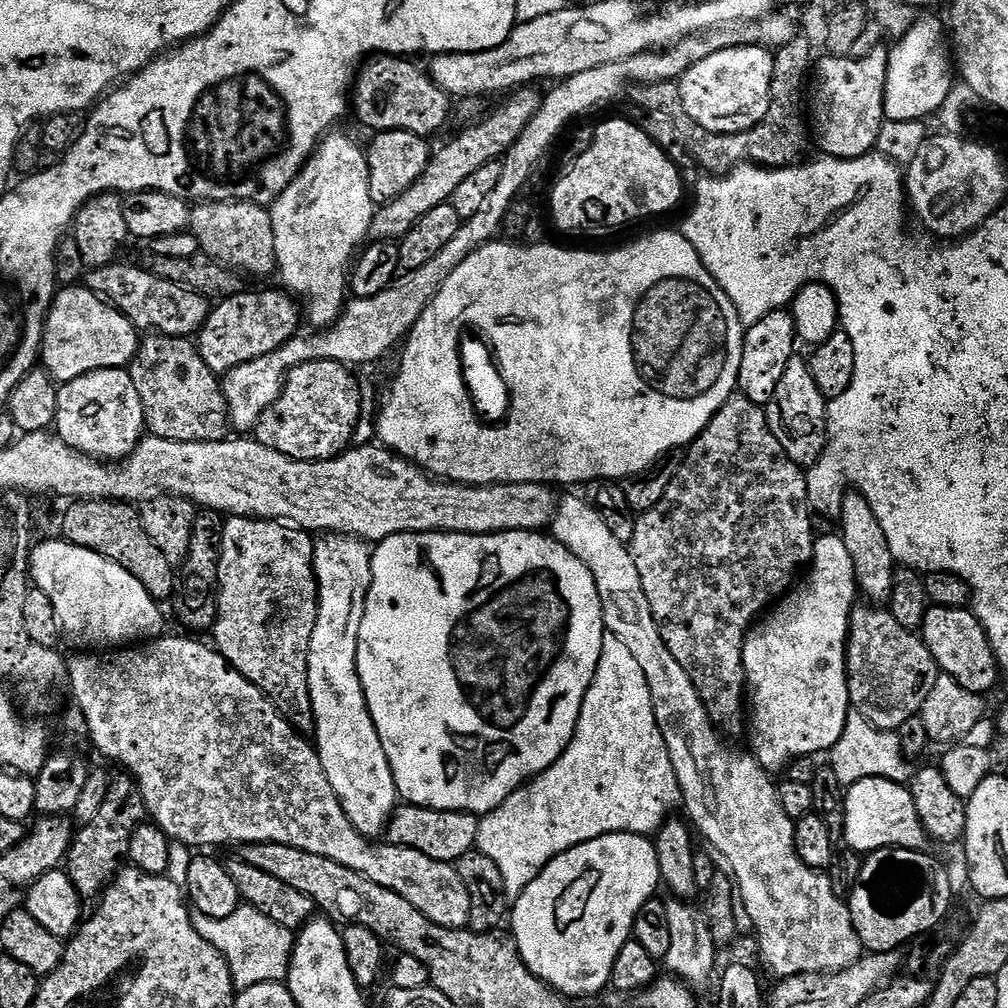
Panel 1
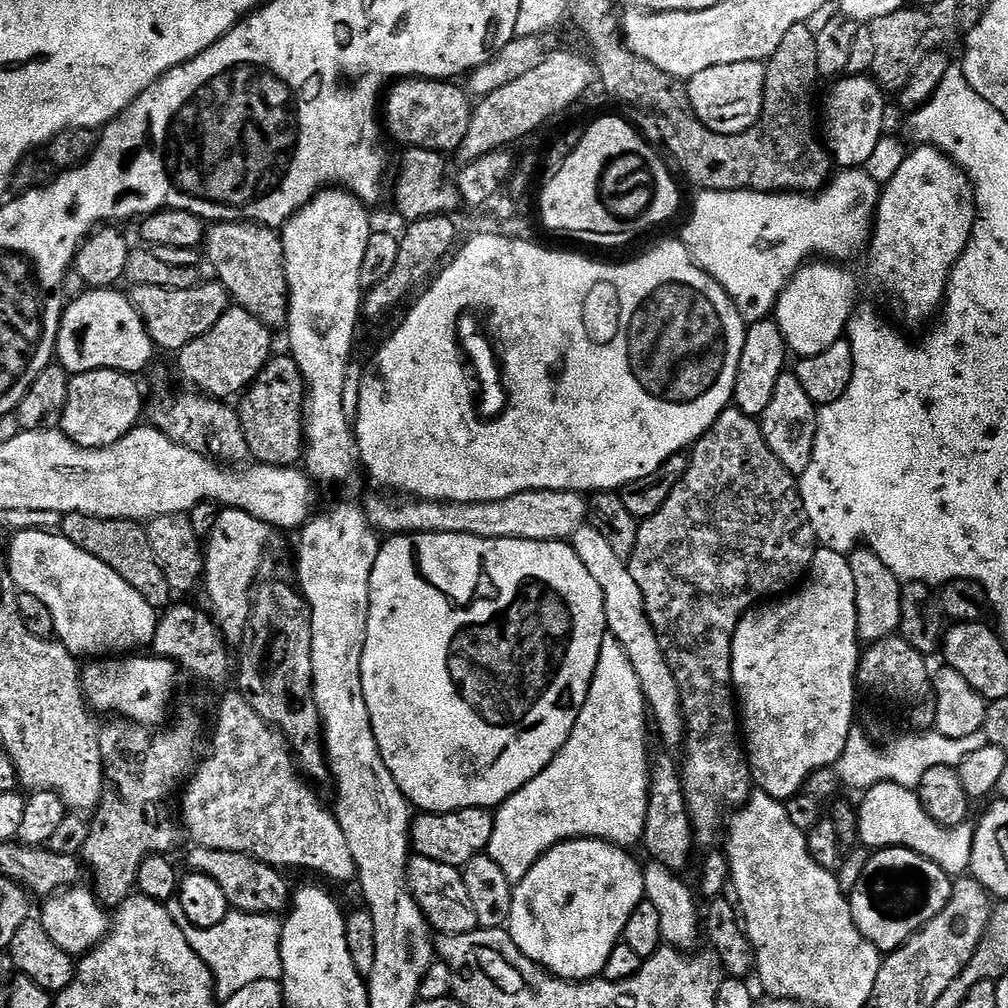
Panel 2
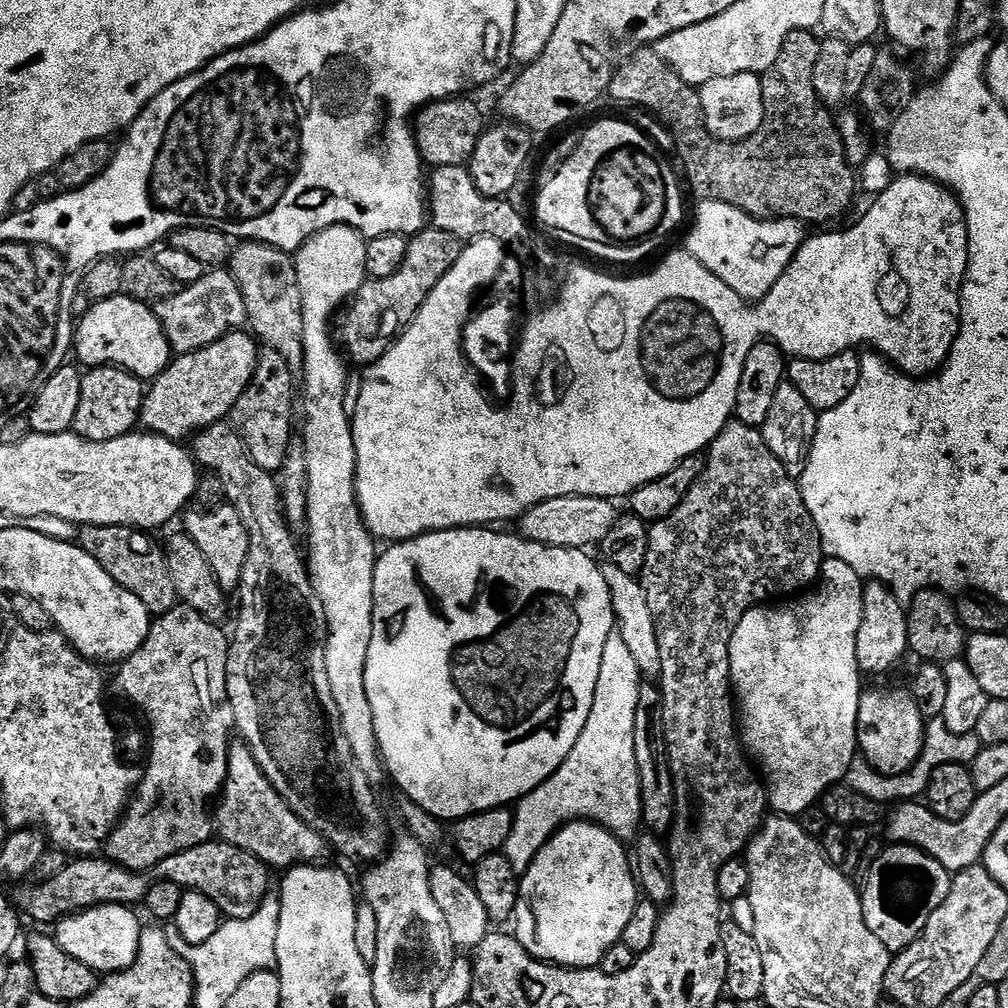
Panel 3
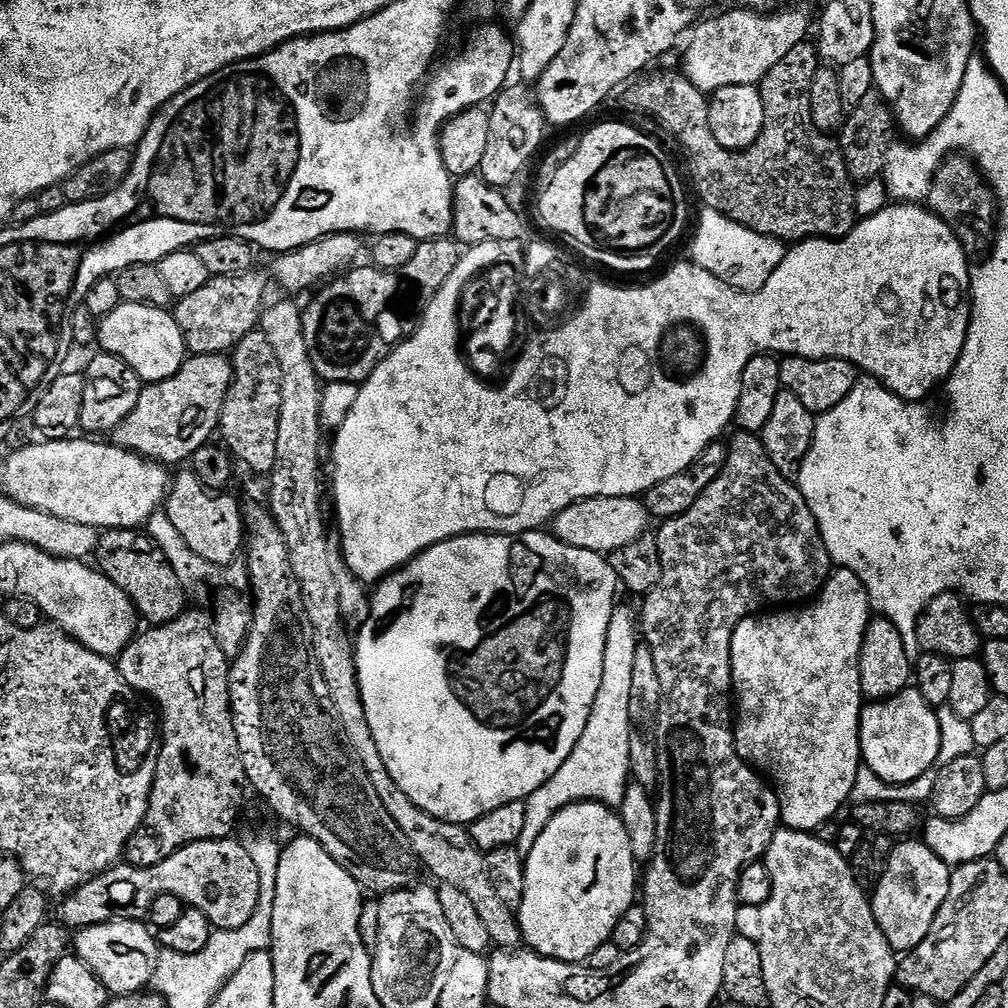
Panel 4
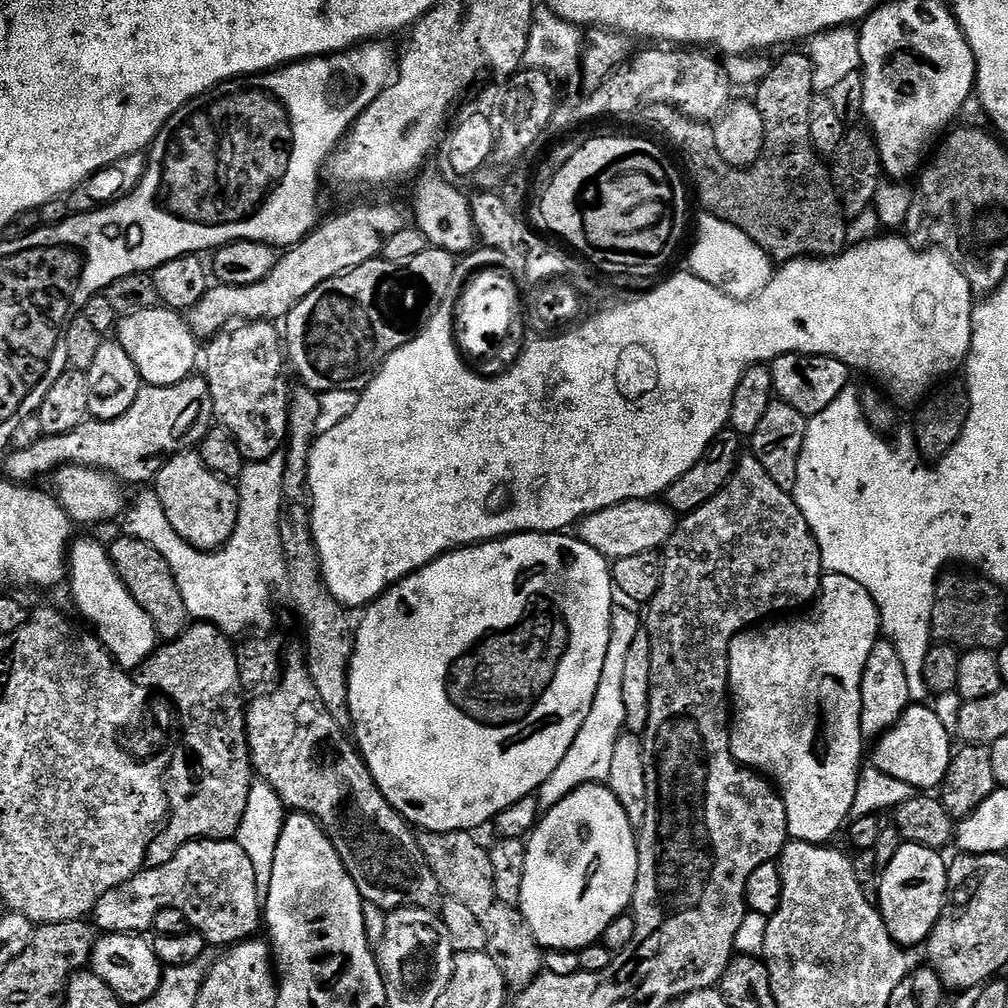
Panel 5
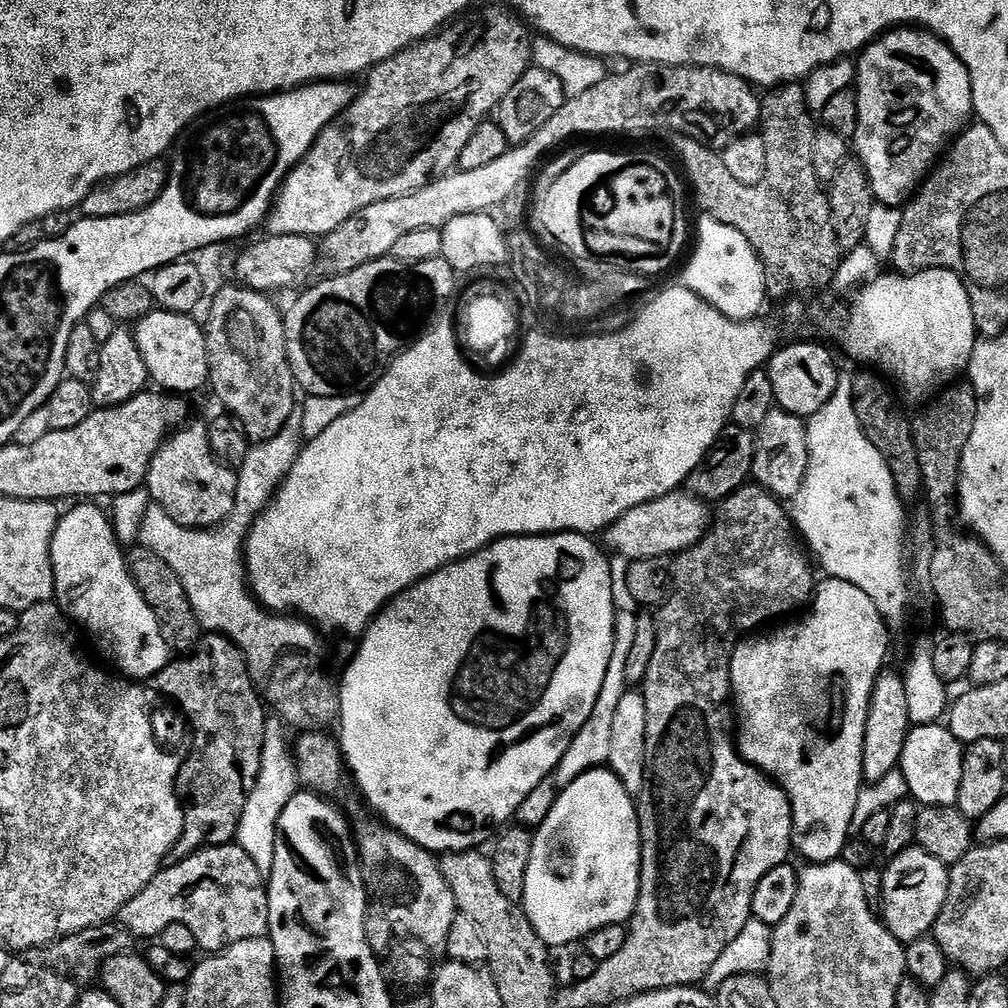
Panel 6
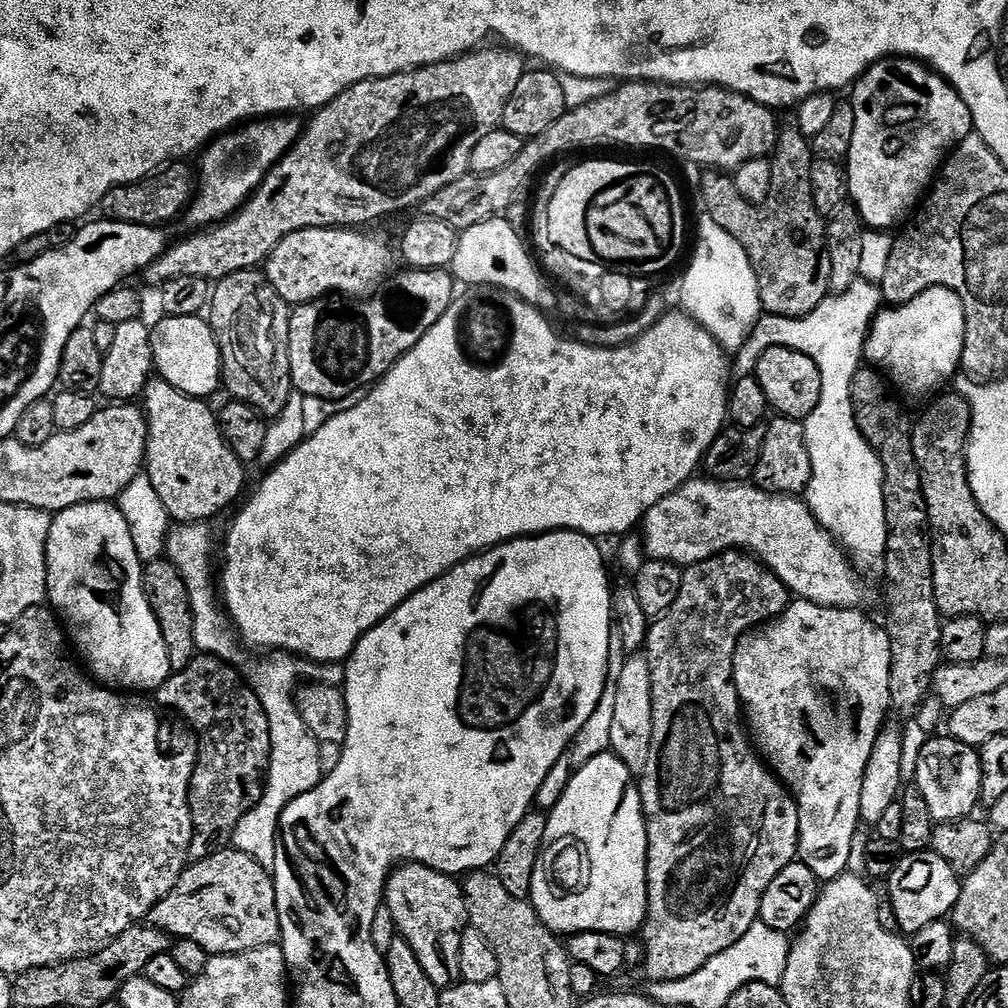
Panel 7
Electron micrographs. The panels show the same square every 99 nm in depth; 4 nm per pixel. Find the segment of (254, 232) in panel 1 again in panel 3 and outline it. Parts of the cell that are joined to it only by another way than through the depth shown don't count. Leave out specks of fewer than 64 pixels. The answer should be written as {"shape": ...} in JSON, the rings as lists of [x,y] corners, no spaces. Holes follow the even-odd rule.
{"shape":[[[249,240],[233,247],[230,271],[246,302],[246,324],[251,335],[264,348],[282,354],[282,358],[286,358],[286,366],[290,366],[293,374],[303,373],[302,290],[298,290],[295,259],[272,244],[259,244],[256,240]]]}

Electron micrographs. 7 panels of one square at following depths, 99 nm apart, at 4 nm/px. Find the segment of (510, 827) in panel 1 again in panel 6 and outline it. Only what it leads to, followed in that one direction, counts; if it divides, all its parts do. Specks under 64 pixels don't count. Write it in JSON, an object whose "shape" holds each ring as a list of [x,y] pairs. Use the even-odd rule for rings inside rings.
{"shape":[[[617,611],[616,625],[614,626],[614,654],[610,658],[610,666],[606,670],[606,682],[602,682],[598,702],[594,702],[594,710],[590,714],[590,718],[586,718],[586,726],[582,726],[582,730],[578,730],[578,734],[570,742],[566,754],[562,754],[562,762],[558,762],[554,773],[557,789],[568,789],[572,784],[577,783],[581,776],[587,776],[592,769],[608,763],[614,713],[622,694],[629,687],[626,682],[626,657],[630,655],[630,646],[634,643],[637,619],[637,613]]]}

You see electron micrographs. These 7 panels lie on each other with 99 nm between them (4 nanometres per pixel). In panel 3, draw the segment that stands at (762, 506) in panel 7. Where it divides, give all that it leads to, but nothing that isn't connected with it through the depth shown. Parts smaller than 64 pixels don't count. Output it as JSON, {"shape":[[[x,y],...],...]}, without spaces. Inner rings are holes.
{"shape":[[[563,496],[550,498],[541,504],[535,504],[519,517],[519,535],[530,542],[545,544],[551,548],[591,549],[591,544],[603,545],[606,534],[615,526],[618,511],[611,499],[602,496]]]}

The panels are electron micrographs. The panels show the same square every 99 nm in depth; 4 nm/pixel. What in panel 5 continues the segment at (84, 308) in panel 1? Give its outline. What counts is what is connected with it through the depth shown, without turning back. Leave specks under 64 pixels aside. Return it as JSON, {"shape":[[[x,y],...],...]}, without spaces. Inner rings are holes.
{"shape":[[[161,306],[119,317],[114,336],[120,341],[122,350],[130,354],[130,359],[134,361],[134,366],[145,385],[174,386],[187,380],[197,371],[196,335],[190,330],[187,319],[173,309]]]}

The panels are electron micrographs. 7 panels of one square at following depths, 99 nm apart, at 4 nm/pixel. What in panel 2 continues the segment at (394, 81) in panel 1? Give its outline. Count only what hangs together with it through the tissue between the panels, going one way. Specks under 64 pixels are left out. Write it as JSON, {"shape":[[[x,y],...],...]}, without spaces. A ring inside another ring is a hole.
{"shape":[[[397,80],[387,89],[382,104],[382,124],[387,135],[408,148],[429,148],[452,154],[459,149],[466,130],[470,130],[473,101],[469,93],[456,82],[447,80]]]}

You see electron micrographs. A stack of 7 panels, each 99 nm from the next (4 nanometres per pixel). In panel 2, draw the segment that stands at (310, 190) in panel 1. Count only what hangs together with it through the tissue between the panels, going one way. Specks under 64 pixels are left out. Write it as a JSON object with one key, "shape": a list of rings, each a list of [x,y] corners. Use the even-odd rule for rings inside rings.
{"shape":[[[329,186],[317,192],[305,208],[291,216],[282,229],[286,282],[288,283],[287,351],[294,358],[298,370],[304,375],[304,439],[306,447],[303,467],[313,481],[340,484],[358,468],[358,449],[354,439],[354,424],[350,412],[344,409],[344,391],[348,388],[348,363],[352,360],[352,343],[356,340],[356,327],[362,321],[362,257],[374,231],[369,209],[364,201],[339,186]]]}

